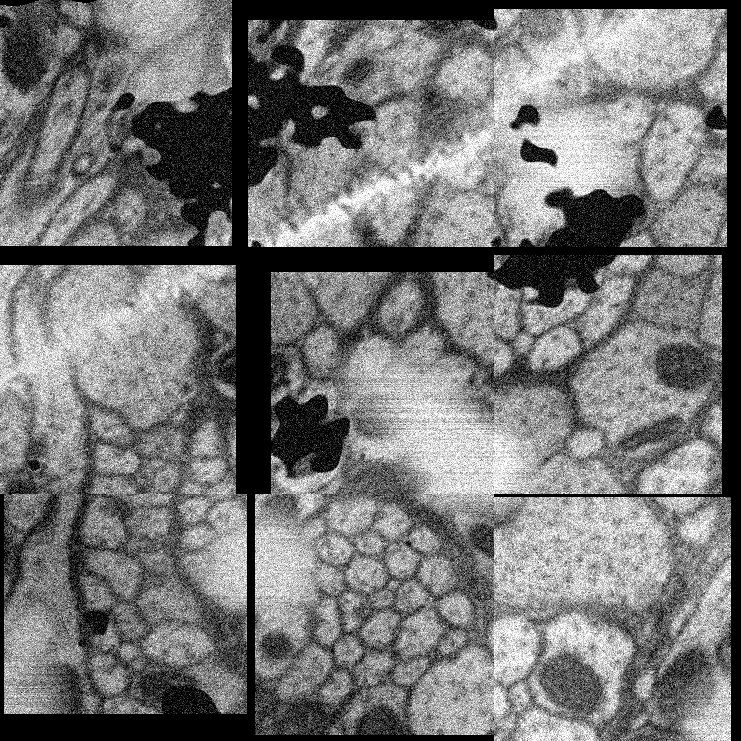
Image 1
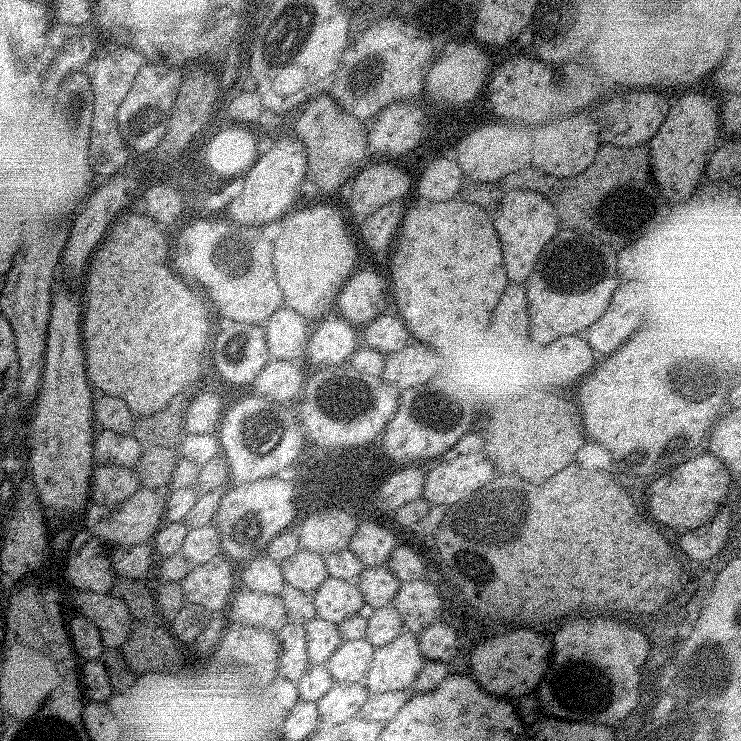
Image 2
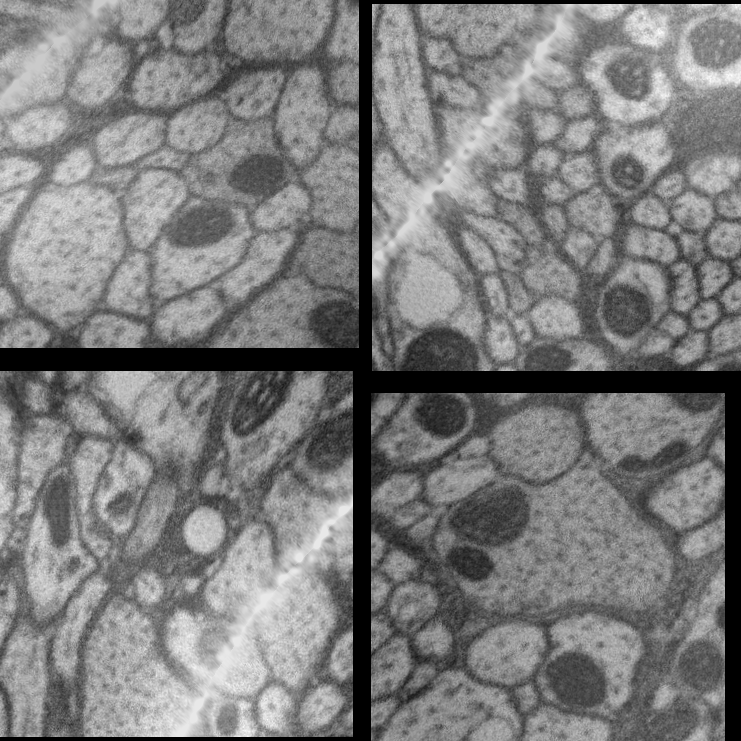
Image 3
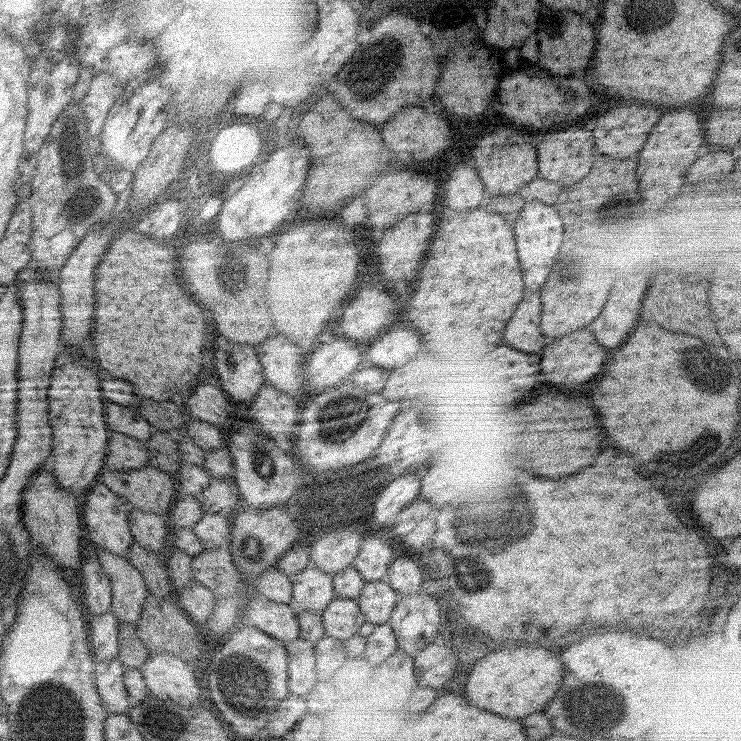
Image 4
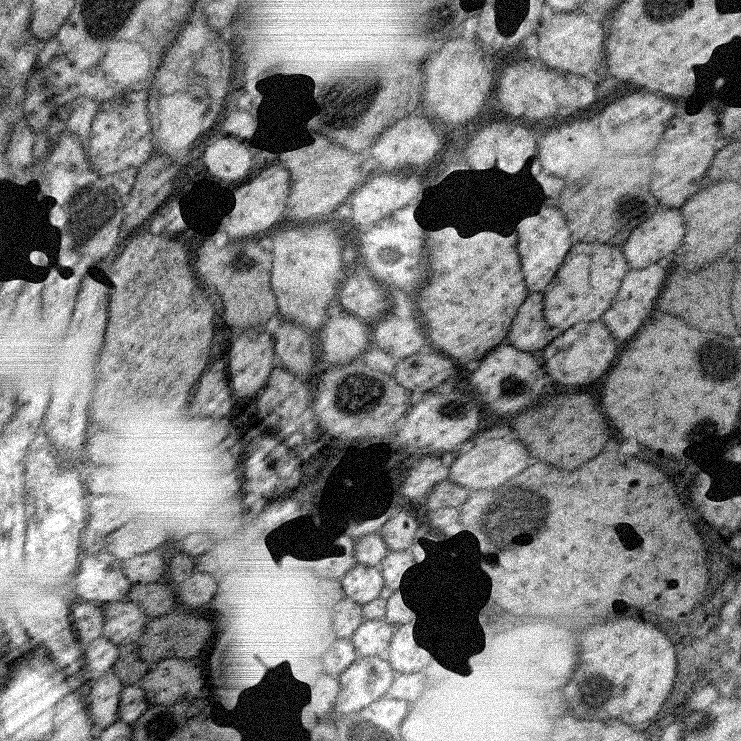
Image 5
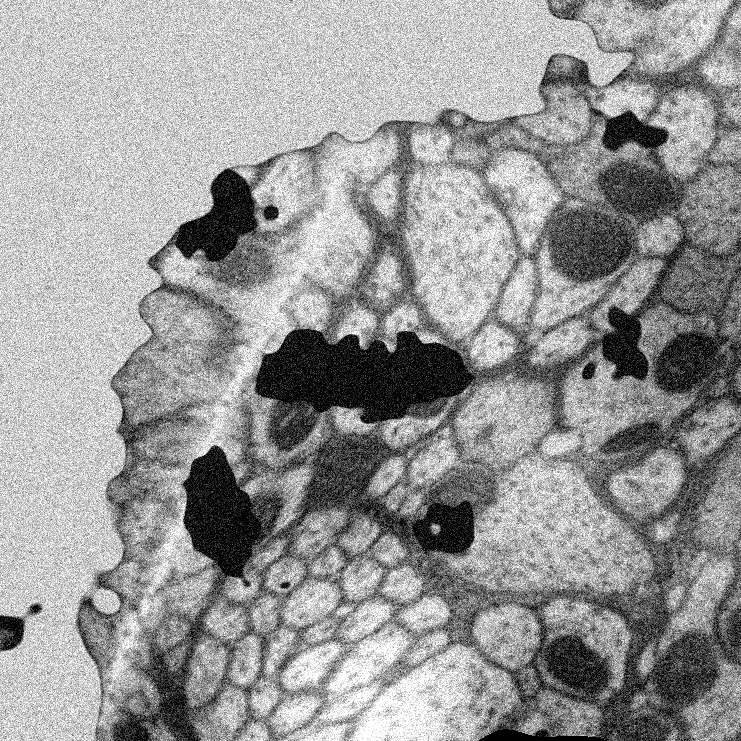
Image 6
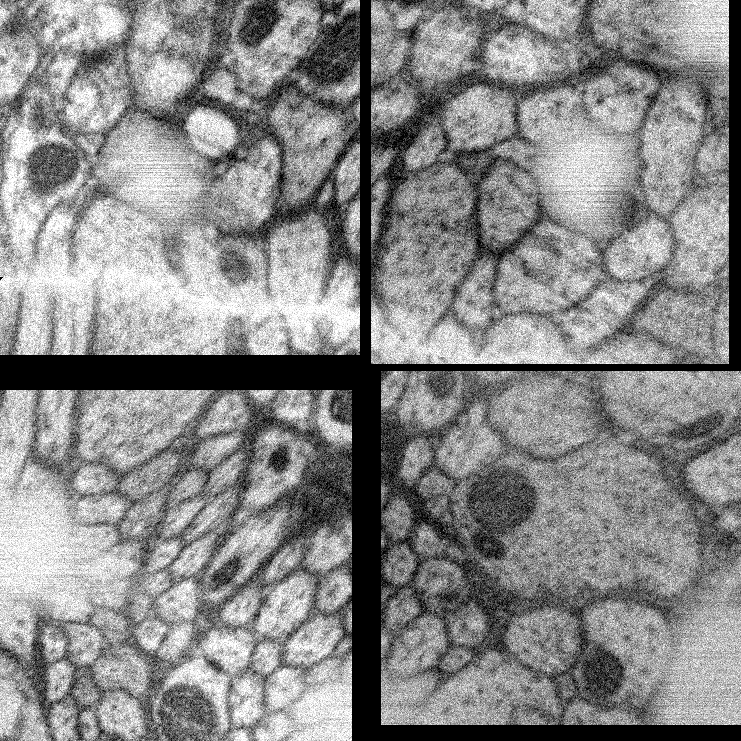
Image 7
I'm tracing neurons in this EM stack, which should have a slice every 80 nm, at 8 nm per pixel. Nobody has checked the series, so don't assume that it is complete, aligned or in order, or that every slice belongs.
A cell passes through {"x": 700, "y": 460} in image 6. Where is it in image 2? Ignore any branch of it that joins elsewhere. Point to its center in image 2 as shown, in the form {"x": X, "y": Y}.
{"x": 737, "y": 439}

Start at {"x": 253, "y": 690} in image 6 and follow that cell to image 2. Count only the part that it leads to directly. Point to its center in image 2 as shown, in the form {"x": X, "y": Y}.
{"x": 315, "y": 682}

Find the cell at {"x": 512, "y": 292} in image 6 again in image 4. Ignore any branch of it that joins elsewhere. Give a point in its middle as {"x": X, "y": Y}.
{"x": 524, "y": 331}

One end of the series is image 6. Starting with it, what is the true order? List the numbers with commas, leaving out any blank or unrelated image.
6, 1, 2, 3, 4, 7, 5

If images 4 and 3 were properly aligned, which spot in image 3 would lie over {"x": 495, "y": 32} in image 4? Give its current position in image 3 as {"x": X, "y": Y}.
{"x": 130, "y": 28}

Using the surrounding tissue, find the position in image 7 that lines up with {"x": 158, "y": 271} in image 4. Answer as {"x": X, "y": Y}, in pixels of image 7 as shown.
{"x": 144, "y": 242}

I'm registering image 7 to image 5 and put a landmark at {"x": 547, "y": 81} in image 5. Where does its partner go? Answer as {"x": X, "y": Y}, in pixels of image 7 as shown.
{"x": 534, "y": 50}

